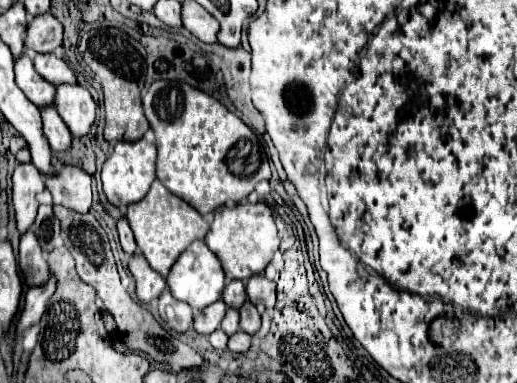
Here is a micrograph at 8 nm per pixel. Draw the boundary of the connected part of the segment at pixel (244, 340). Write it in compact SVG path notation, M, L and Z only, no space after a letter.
M238 330L236 334L230 336L228 350L230 350L230 352L248 352L248 348L250 348L250 338L252 338L252 336L248 336L246 332Z

